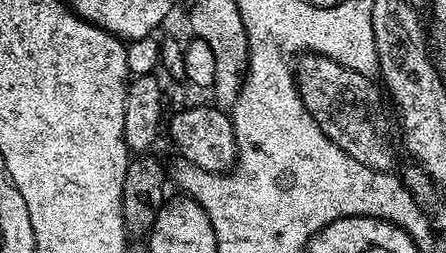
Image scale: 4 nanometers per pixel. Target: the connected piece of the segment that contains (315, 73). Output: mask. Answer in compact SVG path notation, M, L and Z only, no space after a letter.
M306 53L298 59L295 72L297 90L304 107L317 123L320 131L327 136L351 160L359 160L370 172L389 172L393 167L393 146L381 127L381 122L373 118L381 106L381 98L373 87L374 79L368 74L360 74L343 64L339 64L322 54Z

